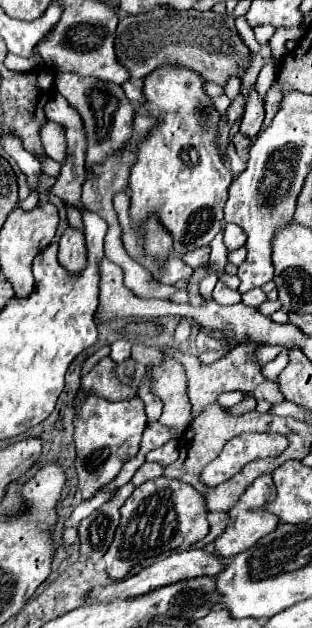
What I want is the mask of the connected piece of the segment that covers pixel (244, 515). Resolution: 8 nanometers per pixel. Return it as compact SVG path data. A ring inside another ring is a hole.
M261 475L249 485L249 489L241 495L239 503L229 511L227 529L221 537L215 539L215 553L227 559L231 555L237 555L239 551L247 551L247 547L253 547L259 539L263 539L263 535L269 535L279 525L279 519L275 519L275 515L265 511L267 503L269 503L269 475Z

